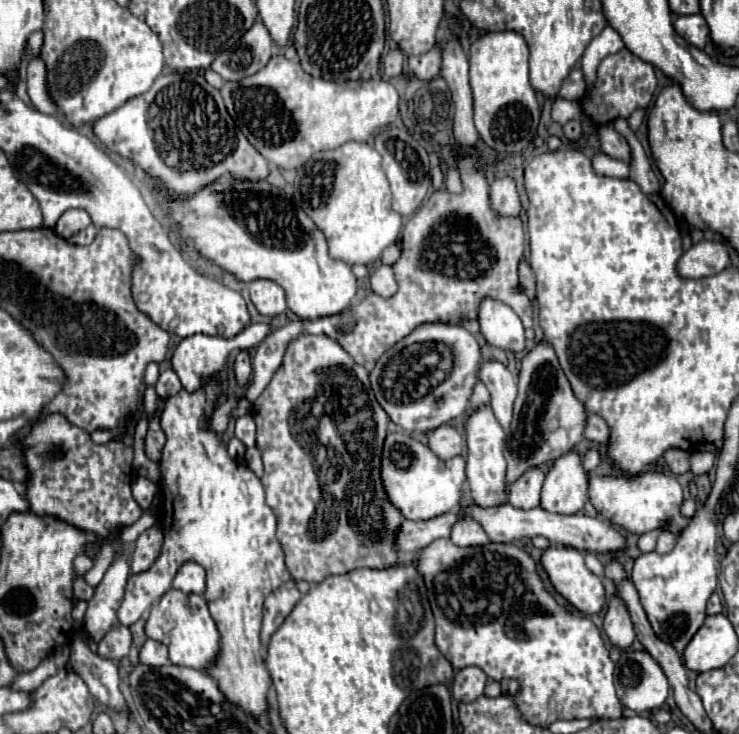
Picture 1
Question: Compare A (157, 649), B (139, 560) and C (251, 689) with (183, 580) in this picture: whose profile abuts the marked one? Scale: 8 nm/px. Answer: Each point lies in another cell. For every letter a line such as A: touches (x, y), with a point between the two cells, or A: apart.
A: apart
B: apart
C: touches (197, 564)

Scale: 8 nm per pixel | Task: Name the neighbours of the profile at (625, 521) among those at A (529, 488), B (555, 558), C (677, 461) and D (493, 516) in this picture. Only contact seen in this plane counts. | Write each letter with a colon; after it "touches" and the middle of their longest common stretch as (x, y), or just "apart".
A: apart
B: apart
C: touches (673, 474)
D: touches (609, 522)

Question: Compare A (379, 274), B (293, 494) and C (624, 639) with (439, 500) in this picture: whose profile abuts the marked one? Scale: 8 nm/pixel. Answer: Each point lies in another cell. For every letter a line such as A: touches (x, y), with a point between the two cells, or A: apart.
A: apart
B: touches (382, 482)
C: apart

